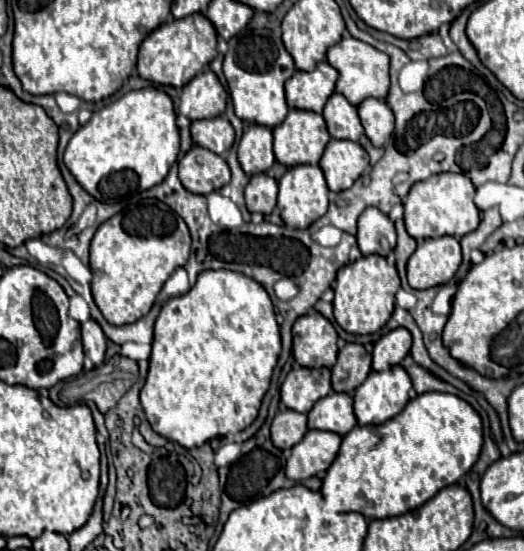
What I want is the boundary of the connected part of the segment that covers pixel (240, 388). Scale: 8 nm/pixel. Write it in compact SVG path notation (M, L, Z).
M231 270L201 272L195 286L187 294L169 300L155 322L149 374L141 388L141 404L146 419L157 434L181 444L183 448L203 446L213 438L245 430L257 418L279 352L279 324L275 320L271 298L263 286L245 274Z

